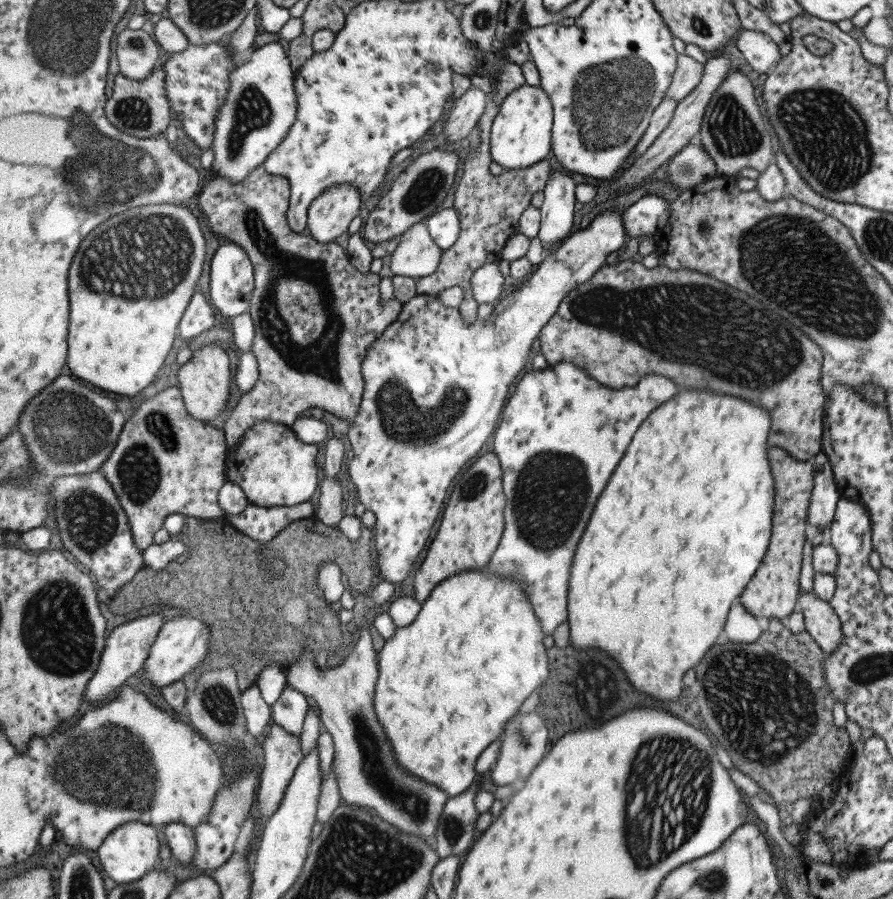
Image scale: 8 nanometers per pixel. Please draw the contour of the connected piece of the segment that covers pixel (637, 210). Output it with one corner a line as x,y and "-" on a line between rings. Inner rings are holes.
644,196
628,208
624,214
622,226
626,227
627,236
644,237
654,235
658,228
670,221
670,202
662,196

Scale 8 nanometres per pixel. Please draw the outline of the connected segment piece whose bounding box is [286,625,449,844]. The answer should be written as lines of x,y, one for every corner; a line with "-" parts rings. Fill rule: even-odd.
364,625
360,629
360,637
349,653
349,659
333,669
317,670
313,653
304,650
286,672
287,686
302,693
319,709
319,720
332,735
334,776
342,800
360,808
370,808
400,832
420,836
432,844
448,794
410,774
398,763
374,709
379,653
372,645
368,627

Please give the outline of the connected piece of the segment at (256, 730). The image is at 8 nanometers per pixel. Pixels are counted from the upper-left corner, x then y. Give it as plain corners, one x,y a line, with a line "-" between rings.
256,684
248,686
246,692
241,693
242,709
246,718
246,729
250,740
266,737
266,730
271,719
271,705
264,702

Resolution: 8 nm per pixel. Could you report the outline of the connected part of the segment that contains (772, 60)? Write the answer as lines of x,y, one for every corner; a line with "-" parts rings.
742,29
736,40
738,50
758,74
764,74
781,60
778,44
760,30

